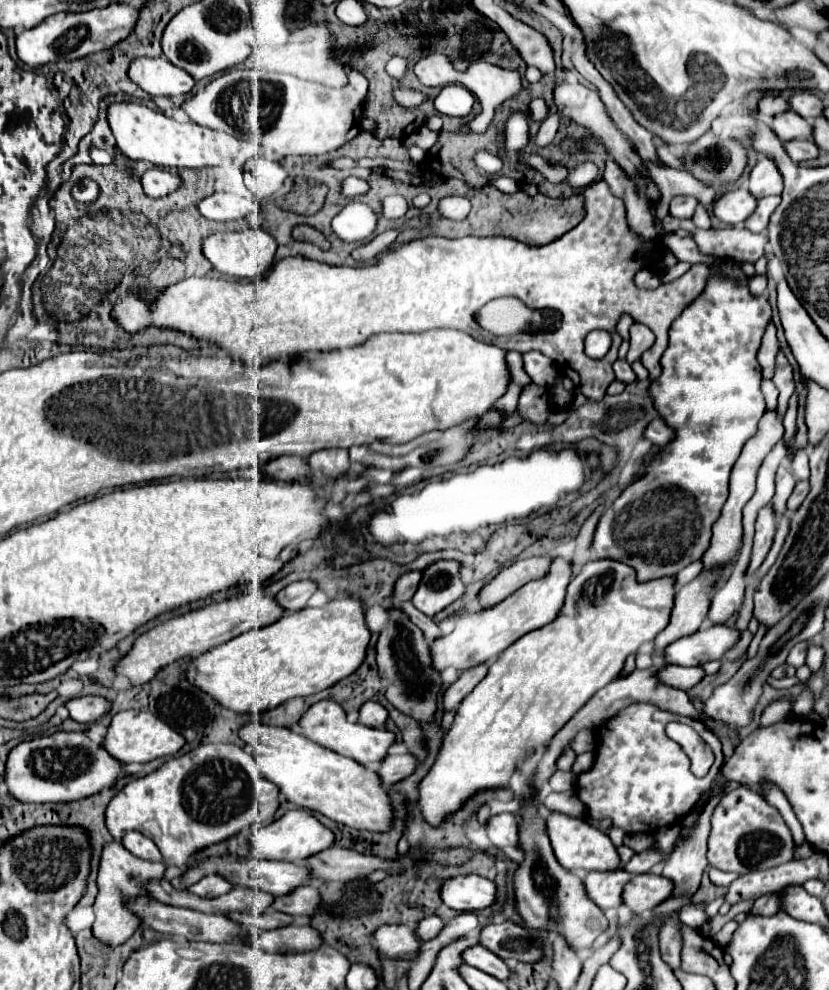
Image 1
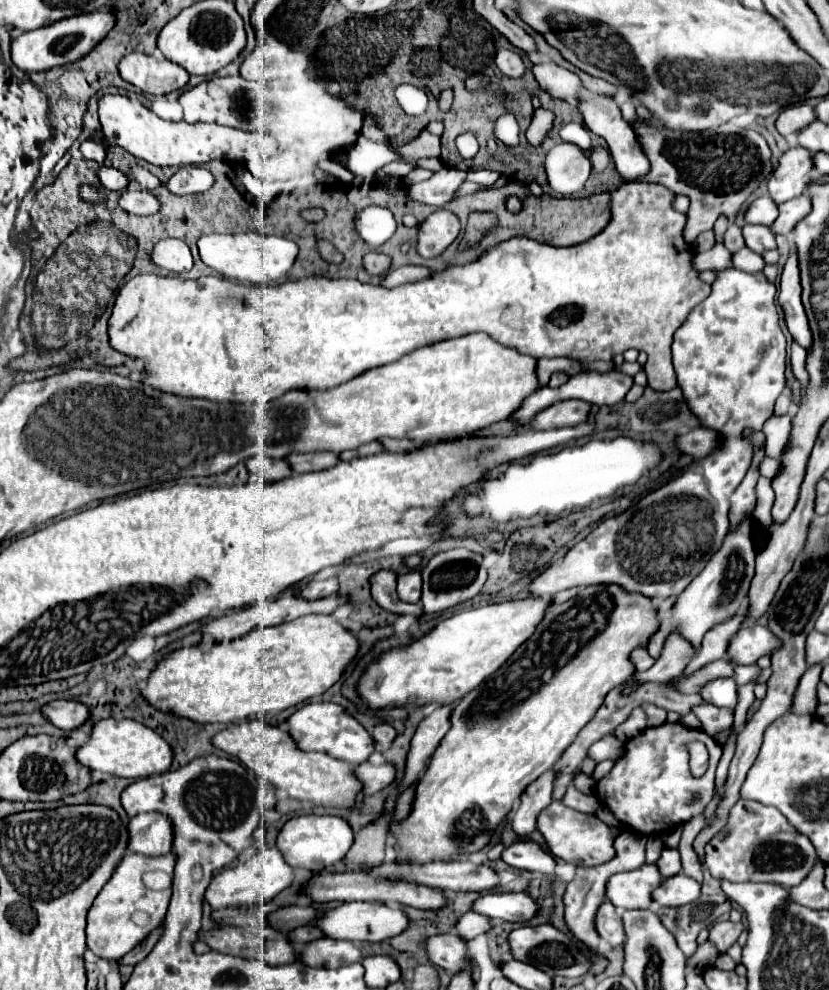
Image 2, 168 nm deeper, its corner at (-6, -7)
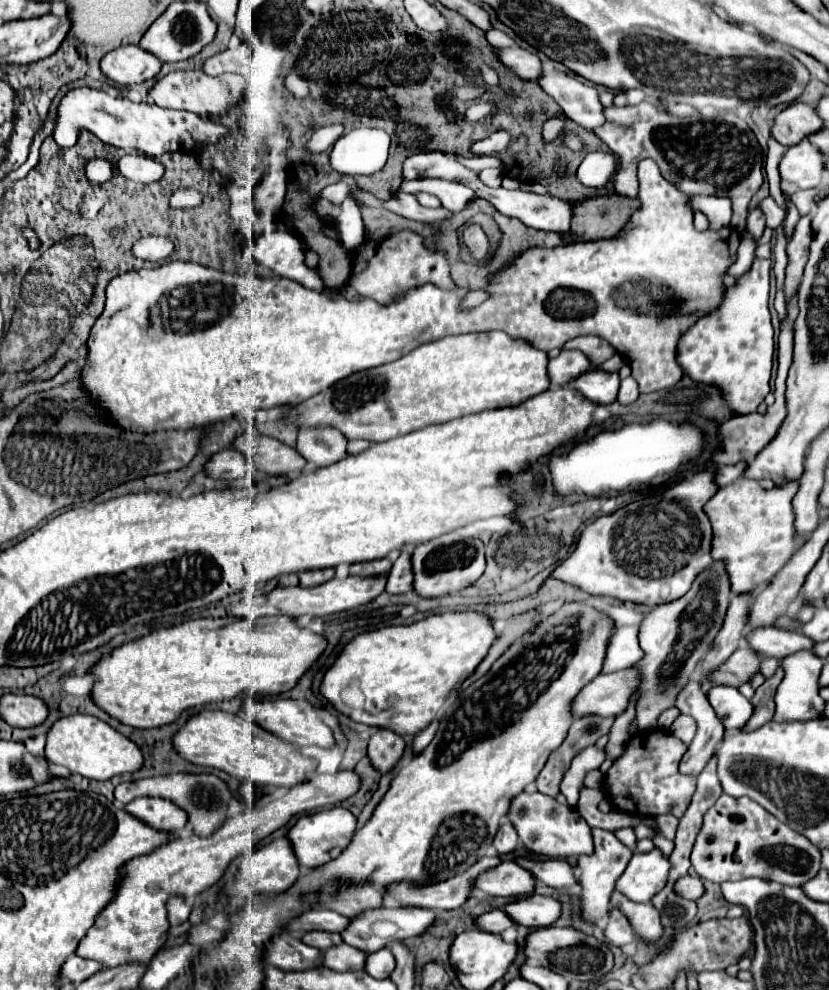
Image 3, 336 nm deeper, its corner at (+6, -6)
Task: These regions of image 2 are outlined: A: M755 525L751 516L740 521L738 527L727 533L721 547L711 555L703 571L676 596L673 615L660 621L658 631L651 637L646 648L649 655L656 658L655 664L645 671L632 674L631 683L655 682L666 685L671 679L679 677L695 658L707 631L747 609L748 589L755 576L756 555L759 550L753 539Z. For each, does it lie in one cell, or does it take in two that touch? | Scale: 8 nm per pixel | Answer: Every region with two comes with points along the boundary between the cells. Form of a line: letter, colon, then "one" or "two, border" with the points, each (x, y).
A: two, border (696, 650), (685, 637), (674, 630), (663, 639), (661, 650), (655, 657)

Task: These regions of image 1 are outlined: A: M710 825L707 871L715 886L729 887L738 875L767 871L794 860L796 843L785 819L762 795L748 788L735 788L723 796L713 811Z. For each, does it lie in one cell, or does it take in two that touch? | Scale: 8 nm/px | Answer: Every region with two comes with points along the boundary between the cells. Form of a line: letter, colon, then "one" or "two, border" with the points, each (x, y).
A: two, border (709, 867), (716, 867), (737, 875)

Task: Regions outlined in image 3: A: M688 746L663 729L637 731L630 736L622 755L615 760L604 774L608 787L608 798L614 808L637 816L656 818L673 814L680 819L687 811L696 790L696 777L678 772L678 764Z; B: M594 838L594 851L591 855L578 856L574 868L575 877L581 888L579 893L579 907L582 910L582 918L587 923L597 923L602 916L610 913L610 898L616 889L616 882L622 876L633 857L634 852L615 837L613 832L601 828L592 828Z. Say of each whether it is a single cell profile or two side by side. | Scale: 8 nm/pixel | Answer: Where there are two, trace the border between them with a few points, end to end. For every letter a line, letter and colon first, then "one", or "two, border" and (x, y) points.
A: one
B: one

